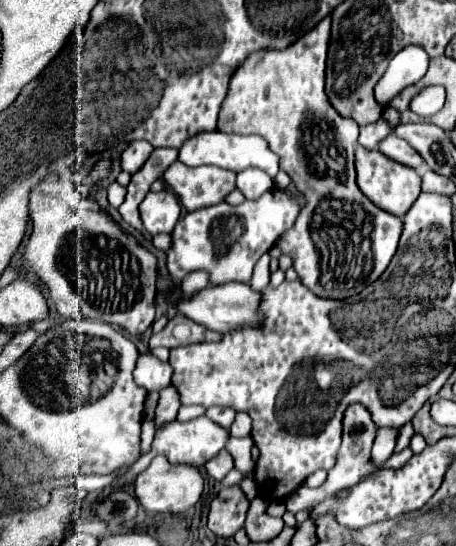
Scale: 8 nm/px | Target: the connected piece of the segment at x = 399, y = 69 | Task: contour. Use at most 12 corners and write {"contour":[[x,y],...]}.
{"contour":[[404,46],[374,86],[382,110],[406,86],[420,82],[430,56]]}

